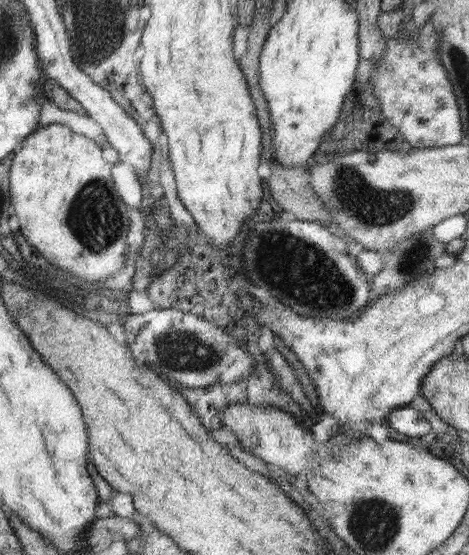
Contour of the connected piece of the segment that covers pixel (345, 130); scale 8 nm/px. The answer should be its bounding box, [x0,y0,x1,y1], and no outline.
[313,96,412,164]

